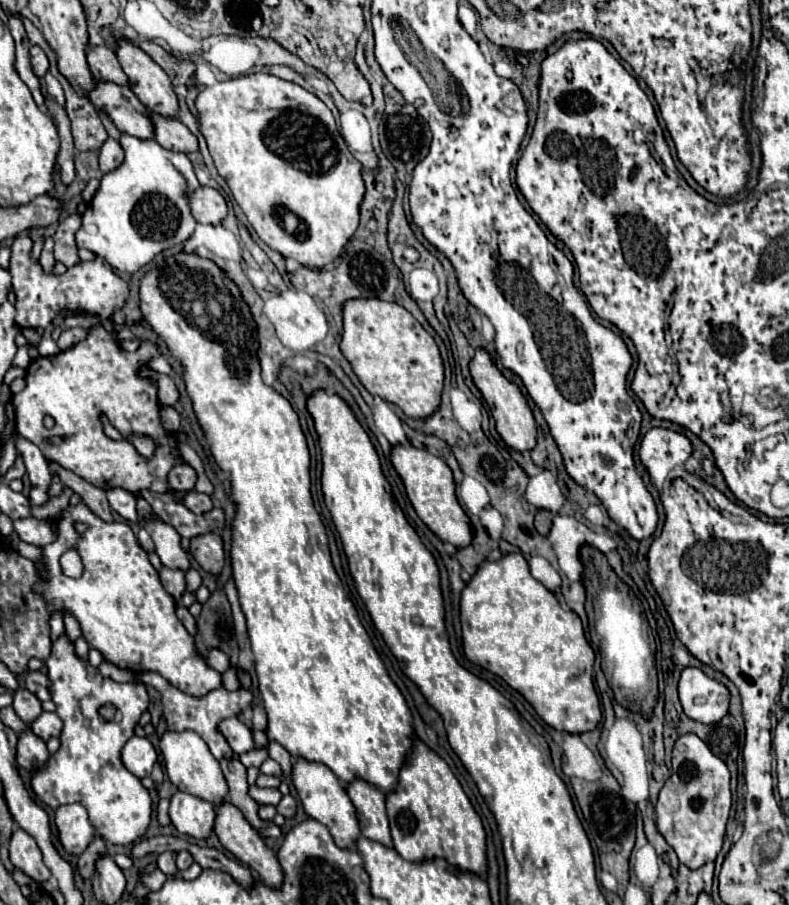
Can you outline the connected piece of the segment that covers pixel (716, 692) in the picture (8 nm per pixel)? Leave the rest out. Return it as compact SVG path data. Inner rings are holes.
M684 668L678 694L688 718L702 724L716 724L728 712L730 692L724 684L708 678L700 668Z

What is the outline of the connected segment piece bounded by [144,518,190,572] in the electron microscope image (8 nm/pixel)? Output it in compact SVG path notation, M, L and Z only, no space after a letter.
M144 518L144 528L152 536L156 544L156 554L160 556L164 566L178 568L184 572L190 568L188 554L180 548L180 534L170 524L158 518Z

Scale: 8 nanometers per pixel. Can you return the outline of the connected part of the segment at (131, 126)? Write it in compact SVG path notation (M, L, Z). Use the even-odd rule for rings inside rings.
M96 82L88 96L90 102L98 106L120 132L136 138L154 138L150 114L146 114L146 106L134 96L128 86Z

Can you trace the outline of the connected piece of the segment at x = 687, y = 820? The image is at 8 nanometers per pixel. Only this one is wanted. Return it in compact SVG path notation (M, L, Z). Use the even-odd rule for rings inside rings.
M696 734L680 736L672 750L672 776L666 780L656 802L656 828L684 866L696 870L716 860L722 848L730 806L730 772L726 764L714 756Z

